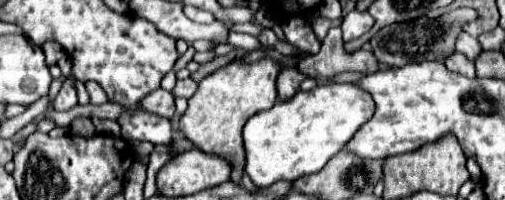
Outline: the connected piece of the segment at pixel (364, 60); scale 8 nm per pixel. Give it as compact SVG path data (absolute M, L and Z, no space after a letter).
M330 28L328 36L322 42L322 48L314 56L306 56L298 64L298 72L316 80L318 84L334 84L334 78L342 72L362 72L374 74L378 70L386 70L382 62L374 56L372 50L360 48L356 52L348 52L342 40L342 28Z

